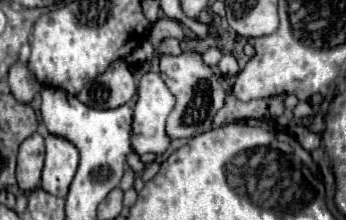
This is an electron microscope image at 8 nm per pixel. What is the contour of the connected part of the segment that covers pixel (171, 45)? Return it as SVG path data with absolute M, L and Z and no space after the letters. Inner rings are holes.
M165 38L165 40L161 40L161 44L157 46L157 52L159 52L159 54L179 56L183 50L181 50L181 42L179 42L179 40L175 40L175 38Z

